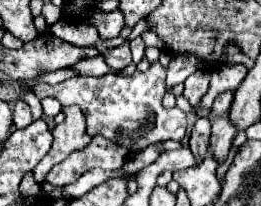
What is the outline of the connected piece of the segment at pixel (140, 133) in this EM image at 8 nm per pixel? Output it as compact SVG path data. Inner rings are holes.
M155 62L147 72L133 72L131 76L107 74L101 78L69 78L57 86L37 86L40 100L53 97L63 106L95 106L93 116L89 108L83 108L87 118L89 136L105 136L129 152L139 152L151 142L159 140L181 140L185 136L185 112L179 108L165 110L161 100L165 96L165 68Z

